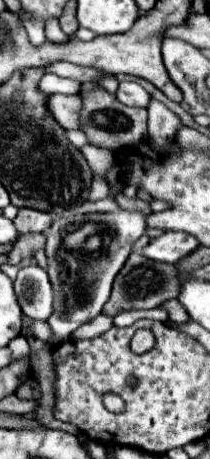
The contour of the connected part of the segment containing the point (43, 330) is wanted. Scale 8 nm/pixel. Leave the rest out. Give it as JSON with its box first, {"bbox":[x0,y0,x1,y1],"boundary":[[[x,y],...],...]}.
{"bbox":[23,317,51,343],"boundary":[[[23,317],[23,333],[27,333],[27,331],[35,333],[35,337],[41,339],[43,343],[47,339],[51,339],[51,327],[45,321],[31,321],[31,319]]]}

